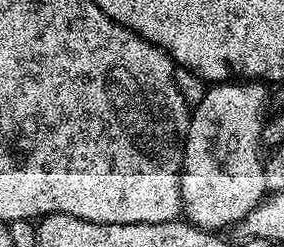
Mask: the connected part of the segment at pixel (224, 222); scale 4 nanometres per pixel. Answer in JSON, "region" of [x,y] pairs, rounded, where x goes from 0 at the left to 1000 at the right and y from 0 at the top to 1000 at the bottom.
{"region":[[[866,316],[757,332],[708,413],[669,441],[644,692],[630,700],[641,870],[658,903],[718,931],[810,927],[944,789],[926,684],[933,632],[919,599],[912,615],[940,368],[937,336]]]}

